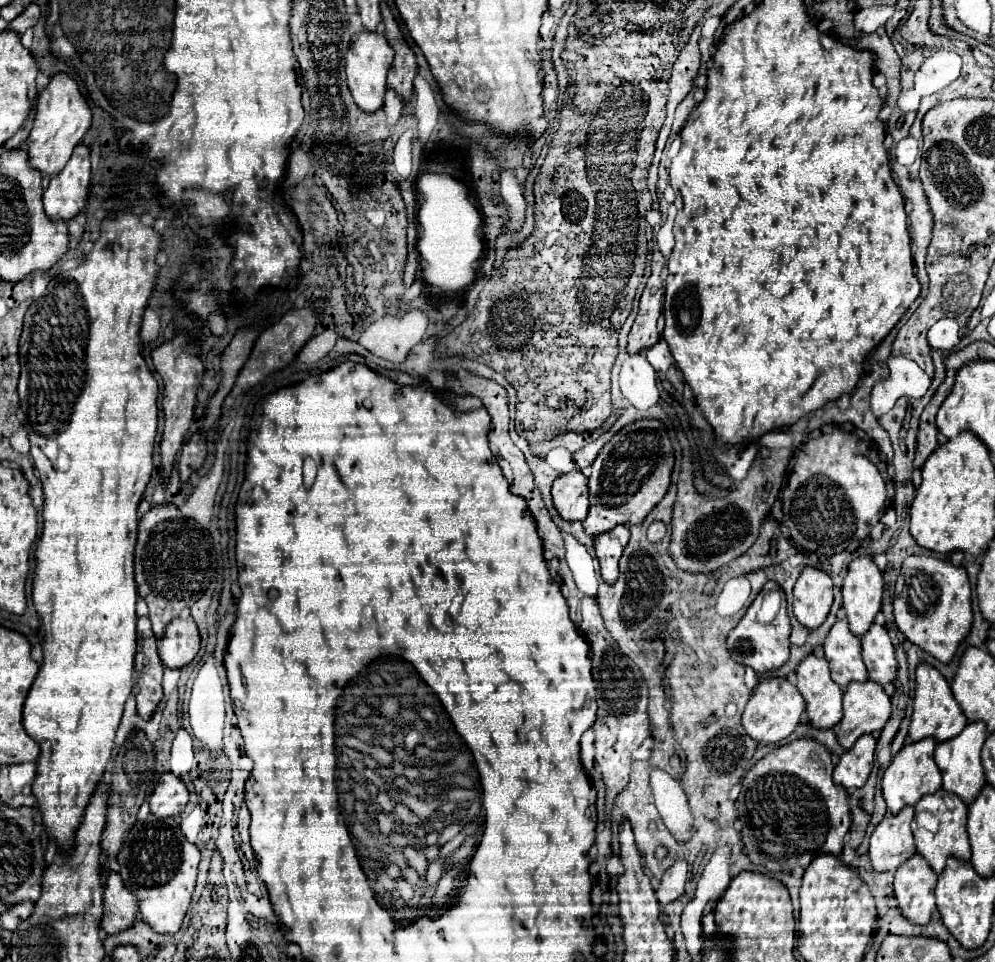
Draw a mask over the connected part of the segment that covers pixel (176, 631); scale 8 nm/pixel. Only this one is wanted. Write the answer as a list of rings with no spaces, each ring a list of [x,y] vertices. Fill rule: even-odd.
[[[174,618],[158,642],[158,654],[166,668],[182,668],[200,650],[200,632],[192,618]]]

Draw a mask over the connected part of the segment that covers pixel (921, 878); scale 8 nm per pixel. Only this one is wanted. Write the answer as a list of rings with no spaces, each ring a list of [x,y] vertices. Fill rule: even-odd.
[[[912,856],[894,874],[894,896],[898,908],[906,920],[912,924],[928,924],[932,912],[936,910],[934,888],[938,874],[926,864],[922,856]]]

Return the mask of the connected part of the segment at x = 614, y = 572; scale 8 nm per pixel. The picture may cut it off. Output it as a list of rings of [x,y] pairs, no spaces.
[[[616,526],[610,532],[598,534],[594,538],[594,550],[600,562],[600,574],[602,580],[608,584],[614,584],[618,580],[618,560],[628,544],[628,538],[630,532],[626,526]]]

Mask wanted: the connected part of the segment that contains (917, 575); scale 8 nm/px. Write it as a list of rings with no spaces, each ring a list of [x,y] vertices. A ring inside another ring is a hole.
[[[908,556],[896,580],[894,622],[912,644],[944,664],[952,662],[960,642],[970,634],[972,626],[970,582],[966,570],[934,556]]]

